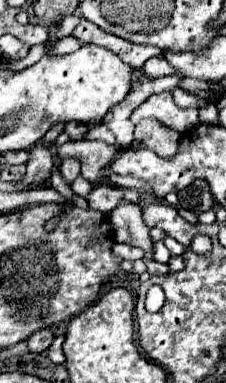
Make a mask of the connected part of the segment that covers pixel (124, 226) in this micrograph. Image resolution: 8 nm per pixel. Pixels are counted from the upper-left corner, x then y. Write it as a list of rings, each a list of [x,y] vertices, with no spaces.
[[[123,200],[115,210],[109,212],[115,242],[137,246],[145,252],[145,260],[153,260],[153,240],[149,228],[141,218],[141,206]]]

